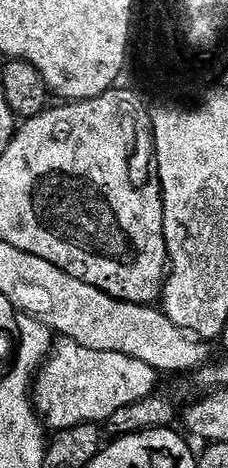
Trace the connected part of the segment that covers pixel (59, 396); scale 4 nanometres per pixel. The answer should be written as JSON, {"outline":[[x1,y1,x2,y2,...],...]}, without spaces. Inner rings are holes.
{"outline":[[60,338,55,341,48,359,40,365,40,371,35,373,30,391,32,403,43,423,49,429,59,430,79,424,107,422,110,414,122,410,122,406,142,402,142,398,153,395,157,391,156,380,157,372,146,366,146,362,138,362,138,358,106,350,90,350]]}

